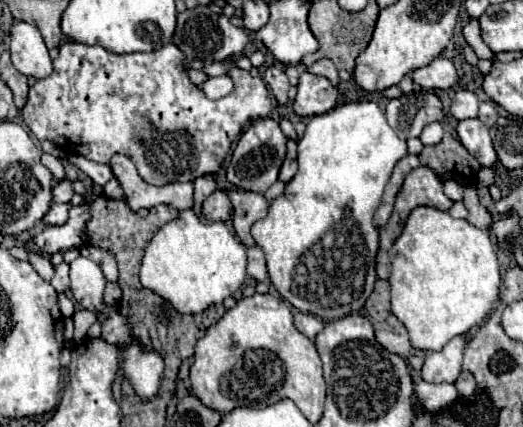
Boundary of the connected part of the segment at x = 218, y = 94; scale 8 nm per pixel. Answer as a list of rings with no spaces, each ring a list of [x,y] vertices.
[[[217,76],[217,78],[207,78],[203,84],[201,84],[201,90],[207,98],[211,100],[217,100],[217,98],[223,98],[227,96],[231,90],[233,90],[233,82],[229,76]]]

